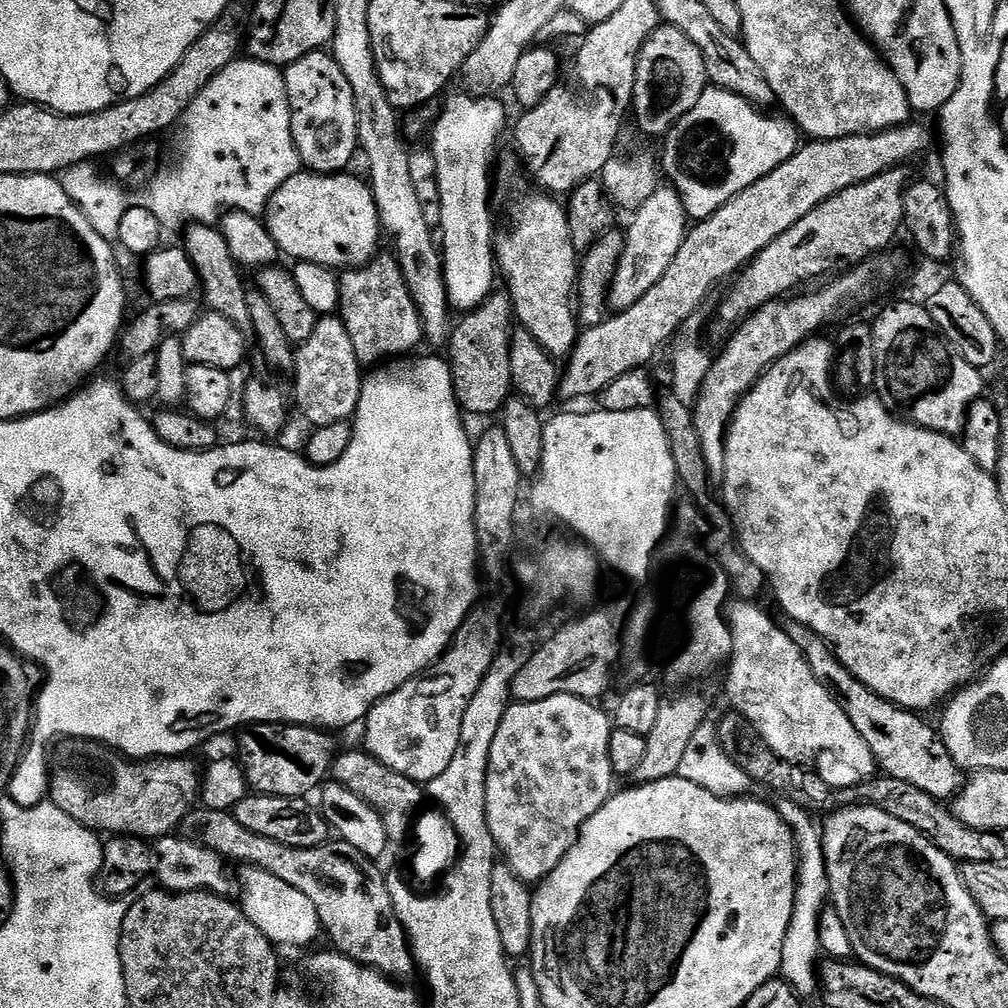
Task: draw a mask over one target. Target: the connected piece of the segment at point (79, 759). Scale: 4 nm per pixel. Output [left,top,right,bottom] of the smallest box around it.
[50,738,202,842]

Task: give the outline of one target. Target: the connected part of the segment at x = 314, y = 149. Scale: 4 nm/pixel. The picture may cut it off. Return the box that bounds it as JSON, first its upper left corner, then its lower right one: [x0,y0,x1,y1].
[283,51,358,174]

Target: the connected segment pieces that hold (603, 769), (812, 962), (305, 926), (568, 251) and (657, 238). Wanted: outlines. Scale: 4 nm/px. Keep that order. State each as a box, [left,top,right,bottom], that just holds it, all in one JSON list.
[[486,694,618,882],[774,798,830,998],[238,866,322,948],[494,194,578,362],[608,186,690,312]]

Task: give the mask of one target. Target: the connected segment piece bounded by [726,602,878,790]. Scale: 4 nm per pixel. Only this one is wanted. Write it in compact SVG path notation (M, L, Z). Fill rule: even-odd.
M736 602L727 609L728 633L732 636L732 651L727 661L728 668L728 696L736 703L735 711L740 713L753 724L758 734L774 753L782 759L792 761L794 764L812 762L815 756L824 756L828 764L836 764L836 784L840 790L854 790L866 780L877 775L876 759L870 754L870 746L858 730L854 730L854 722L846 718L846 710L838 706L826 686L818 682L818 678L804 661L800 648L784 632L779 623L775 624L766 613L752 602Z

